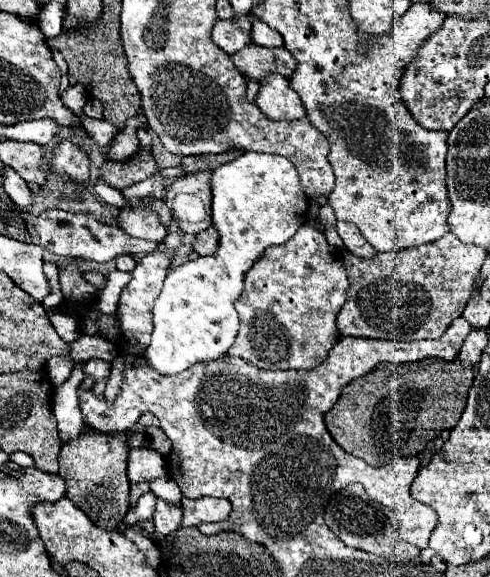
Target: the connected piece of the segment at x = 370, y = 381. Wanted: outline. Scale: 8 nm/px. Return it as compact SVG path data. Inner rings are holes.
M423 359L409 365L379 365L371 373L353 379L343 387L341 397L333 409L325 415L325 425L337 445L341 445L349 455L363 459L371 467L381 467L399 457L419 455L425 445L435 439L443 429L453 429L465 411L467 391L473 385L473 369L463 367L459 359L447 363L443 359Z

